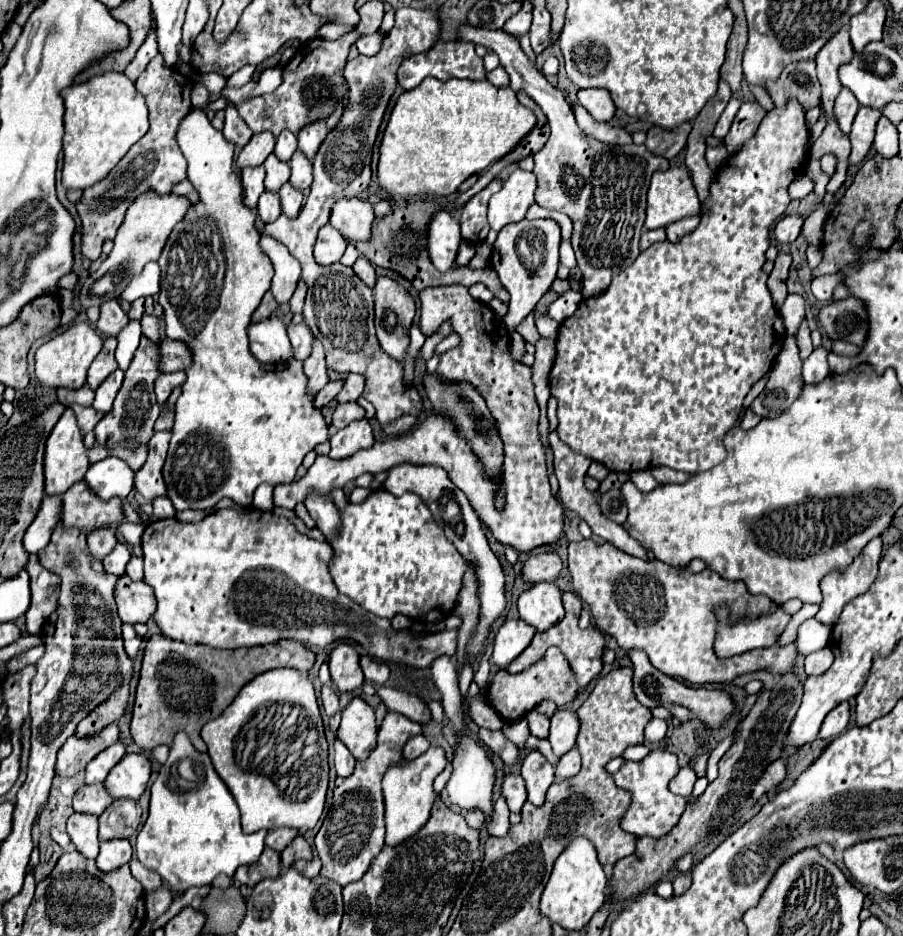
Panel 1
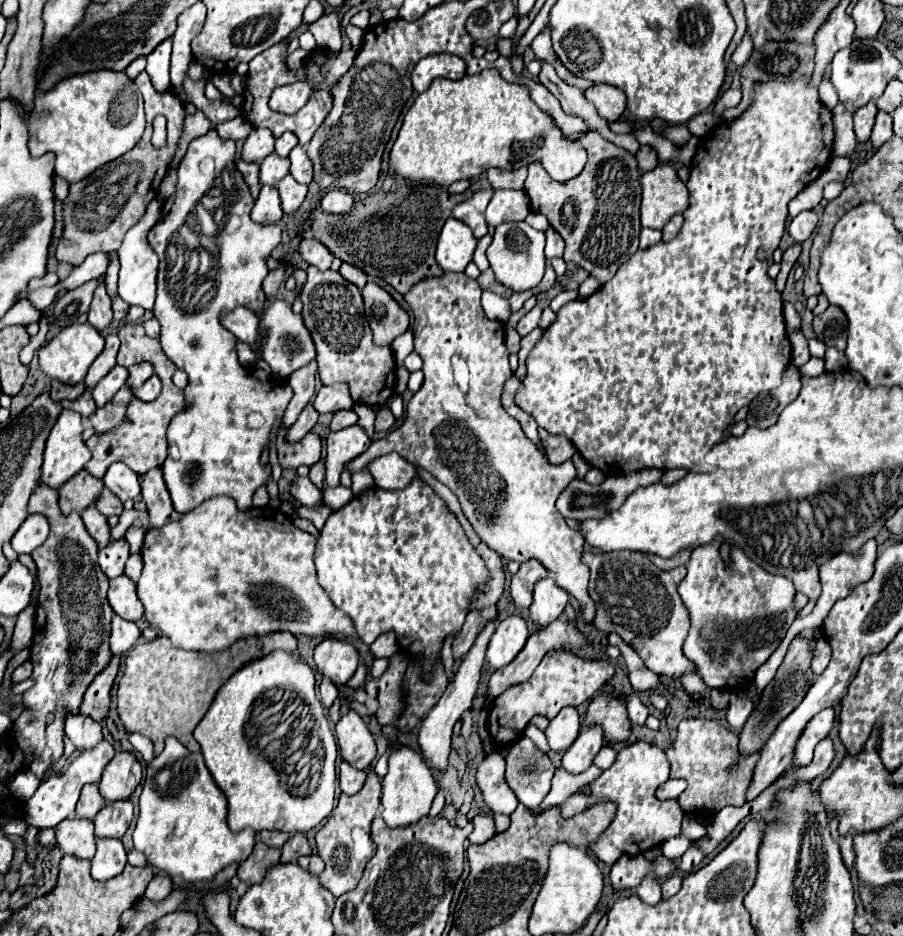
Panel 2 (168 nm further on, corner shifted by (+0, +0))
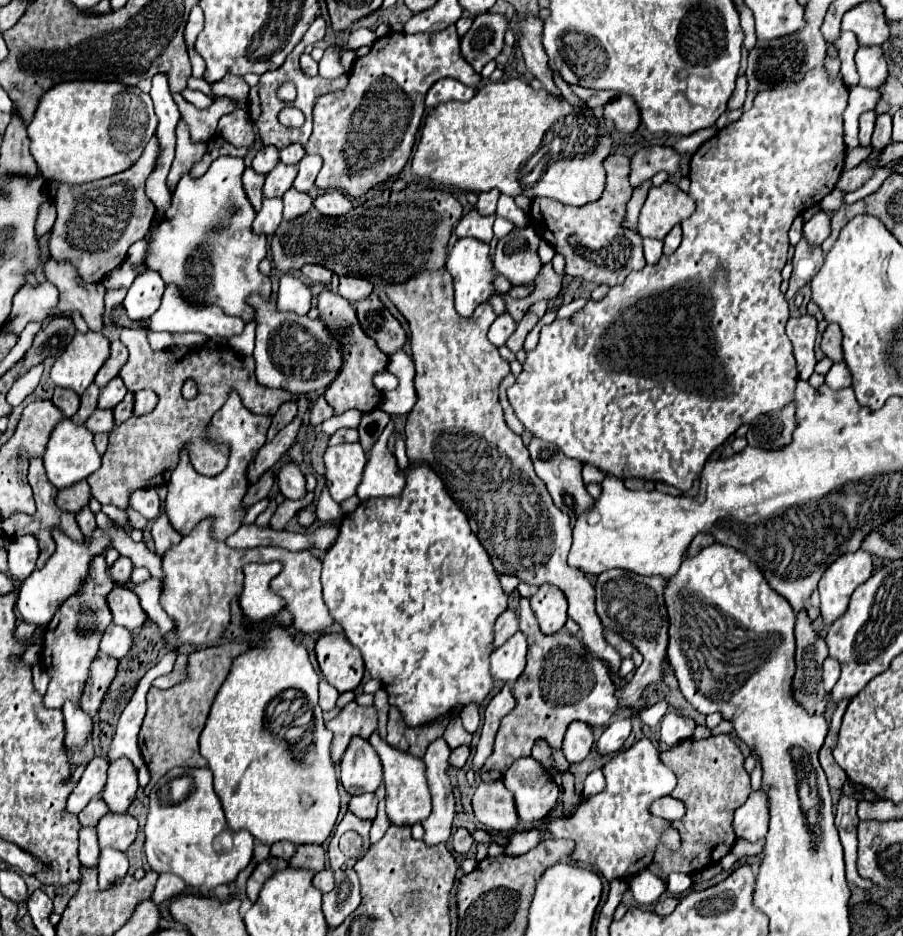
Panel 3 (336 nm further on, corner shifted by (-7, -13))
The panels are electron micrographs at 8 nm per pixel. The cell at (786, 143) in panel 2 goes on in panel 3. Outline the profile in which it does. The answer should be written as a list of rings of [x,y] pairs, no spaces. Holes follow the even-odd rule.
[[[825,68],[809,70],[799,82],[779,90],[765,90],[755,96],[753,108],[743,112],[737,122],[731,122],[723,130],[719,130],[711,140],[707,140],[693,156],[691,156],[691,170],[689,170],[689,196],[695,200],[695,212],[681,224],[683,228],[683,242],[671,256],[661,256],[661,260],[653,266],[645,266],[639,272],[631,272],[623,284],[611,288],[607,296],[599,302],[589,300],[579,312],[571,318],[559,320],[555,318],[553,324],[543,326],[539,334],[537,348],[527,352],[525,362],[521,364],[523,370],[515,378],[515,384],[507,388],[507,398],[521,420],[521,424],[539,436],[545,442],[555,444],[563,450],[565,456],[575,458],[583,464],[597,466],[605,474],[617,478],[645,478],[653,482],[665,482],[669,486],[677,486],[679,490],[689,490],[693,482],[699,478],[703,464],[707,462],[709,454],[721,446],[741,424],[749,424],[759,414],[767,414],[773,410],[785,408],[793,402],[793,392],[797,384],[797,368],[791,340],[785,334],[785,324],[789,318],[787,300],[781,294],[781,268],[787,262],[789,238],[787,230],[791,222],[809,206],[821,202],[839,180],[843,172],[843,158],[845,158],[845,144],[843,144],[843,112],[847,108],[849,86],[837,78],[831,80]]]

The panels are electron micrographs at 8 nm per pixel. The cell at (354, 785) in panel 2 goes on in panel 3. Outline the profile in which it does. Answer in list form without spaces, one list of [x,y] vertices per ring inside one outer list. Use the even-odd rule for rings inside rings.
[[[375,794],[353,796],[349,810],[363,820],[375,820],[375,816],[377,816],[377,796]]]

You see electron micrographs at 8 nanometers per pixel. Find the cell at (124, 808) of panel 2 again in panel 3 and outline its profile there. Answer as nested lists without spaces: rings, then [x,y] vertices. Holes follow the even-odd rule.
[[[109,812],[99,820],[99,824],[95,828],[97,828],[101,848],[111,846],[111,848],[117,848],[117,850],[125,852],[135,840],[137,820],[129,814]]]

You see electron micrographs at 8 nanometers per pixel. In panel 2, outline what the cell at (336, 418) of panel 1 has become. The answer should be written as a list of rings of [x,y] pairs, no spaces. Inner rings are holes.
[[[336,411],[334,419],[330,423],[330,429],[338,431],[338,429],[344,429],[344,427],[350,427],[356,423],[358,423],[358,415],[354,411]]]

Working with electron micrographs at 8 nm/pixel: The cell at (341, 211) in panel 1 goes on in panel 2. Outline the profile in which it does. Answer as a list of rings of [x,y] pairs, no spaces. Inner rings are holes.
[[[330,189],[328,193],[322,195],[320,205],[322,205],[324,213],[346,213],[346,209],[354,205],[354,197],[346,191]]]

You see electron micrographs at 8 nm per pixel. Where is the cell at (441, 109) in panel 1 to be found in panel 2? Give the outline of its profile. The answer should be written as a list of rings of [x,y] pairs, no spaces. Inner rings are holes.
[[[486,69],[478,75],[464,75],[458,81],[434,79],[432,85],[420,93],[414,105],[408,109],[398,131],[398,139],[390,151],[390,167],[400,177],[410,181],[432,181],[444,187],[460,179],[474,179],[490,167],[510,171],[526,167],[532,161],[542,161],[552,179],[566,181],[582,171],[586,163],[586,151],[574,141],[564,139],[562,131],[552,123],[552,117],[530,99],[528,87],[504,81],[496,69]]]

